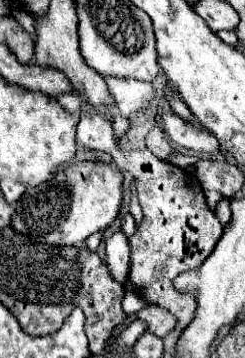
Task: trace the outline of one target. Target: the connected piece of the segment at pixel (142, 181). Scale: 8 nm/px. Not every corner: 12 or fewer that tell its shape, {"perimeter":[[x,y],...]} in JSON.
{"perimeter":[[147,147],[111,157],[133,175],[143,221],[129,279],[185,329],[197,303],[173,277],[223,227],[197,177]]}

